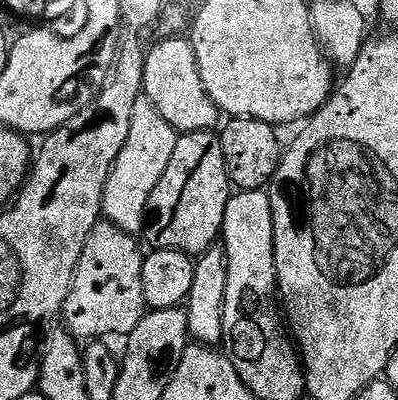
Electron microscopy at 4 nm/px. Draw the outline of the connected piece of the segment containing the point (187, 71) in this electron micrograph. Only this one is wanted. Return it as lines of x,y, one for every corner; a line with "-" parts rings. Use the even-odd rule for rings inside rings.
185,36
170,37
159,45
154,43
149,46
142,92
179,134
204,133
219,124
218,104
210,98
208,91
204,91
204,83
200,81
200,71
196,63
196,51
192,51

